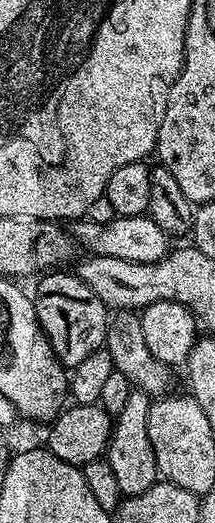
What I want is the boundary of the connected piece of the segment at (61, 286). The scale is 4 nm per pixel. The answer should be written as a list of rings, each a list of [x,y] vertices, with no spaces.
[[[59,269],[54,273],[44,274],[39,281],[35,291],[33,290],[33,302],[39,324],[47,334],[49,345],[59,362],[64,368],[74,369],[81,365],[81,361],[85,361],[85,357],[104,346],[109,309],[95,296],[93,289],[89,289],[89,285],[80,281],[78,274],[66,275],[63,269]]]

